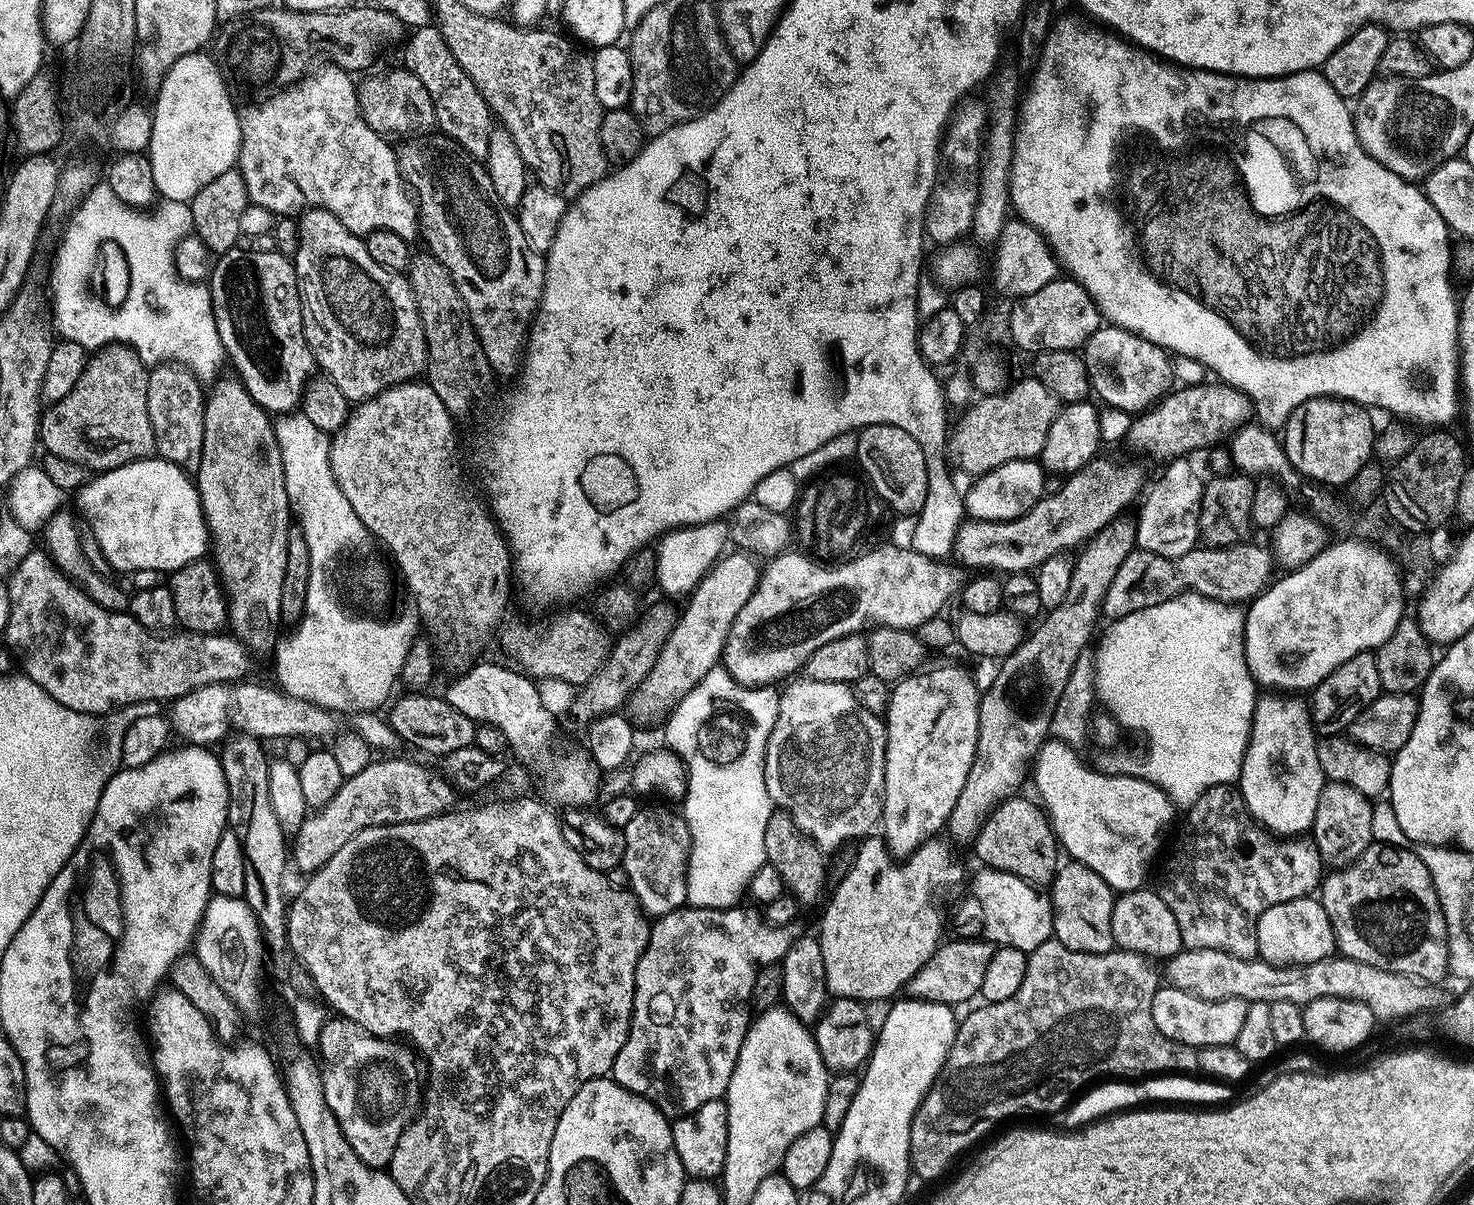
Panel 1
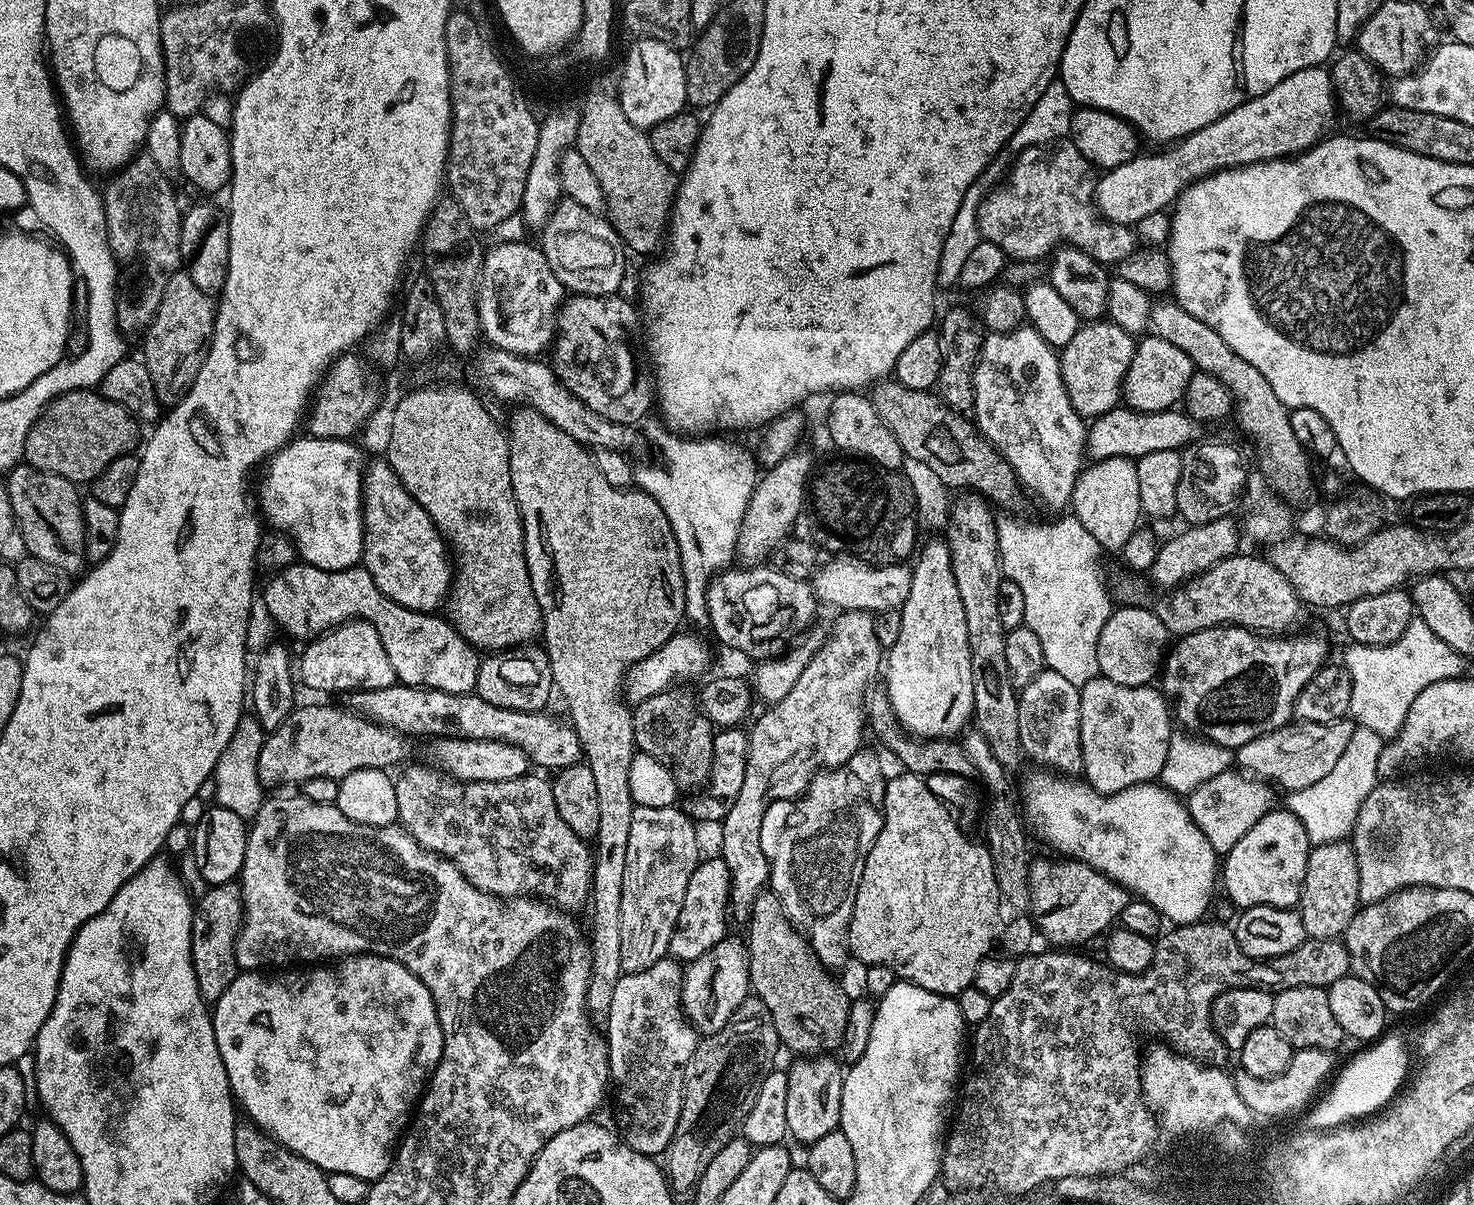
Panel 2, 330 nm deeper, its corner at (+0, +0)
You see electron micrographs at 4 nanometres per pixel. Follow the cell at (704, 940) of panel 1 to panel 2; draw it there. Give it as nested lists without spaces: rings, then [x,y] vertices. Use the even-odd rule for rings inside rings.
[[[659,958],[638,972],[621,975],[612,985],[612,1001],[607,1013],[608,1067],[614,1088],[620,1091],[620,1104],[628,1115],[626,1142],[640,1154],[653,1158],[667,1152],[668,1144],[674,1138],[684,1101],[684,1079],[688,1076],[688,1067],[698,1043],[698,1035],[688,1025],[688,1020],[680,1009],[680,995],[684,992],[684,972],[679,967],[683,968],[675,959]]]

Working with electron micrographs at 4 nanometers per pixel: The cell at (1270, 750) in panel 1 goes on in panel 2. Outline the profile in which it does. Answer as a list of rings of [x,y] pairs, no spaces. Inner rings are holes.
[[[1287,807],[1278,808],[1259,816],[1246,830],[1246,834],[1242,834],[1242,838],[1238,838],[1235,846],[1223,857],[1222,884],[1223,887],[1225,884],[1229,896],[1237,904],[1237,909],[1253,908],[1256,904],[1295,909],[1300,903],[1300,891],[1304,889],[1310,841],[1300,817],[1288,811]]]

